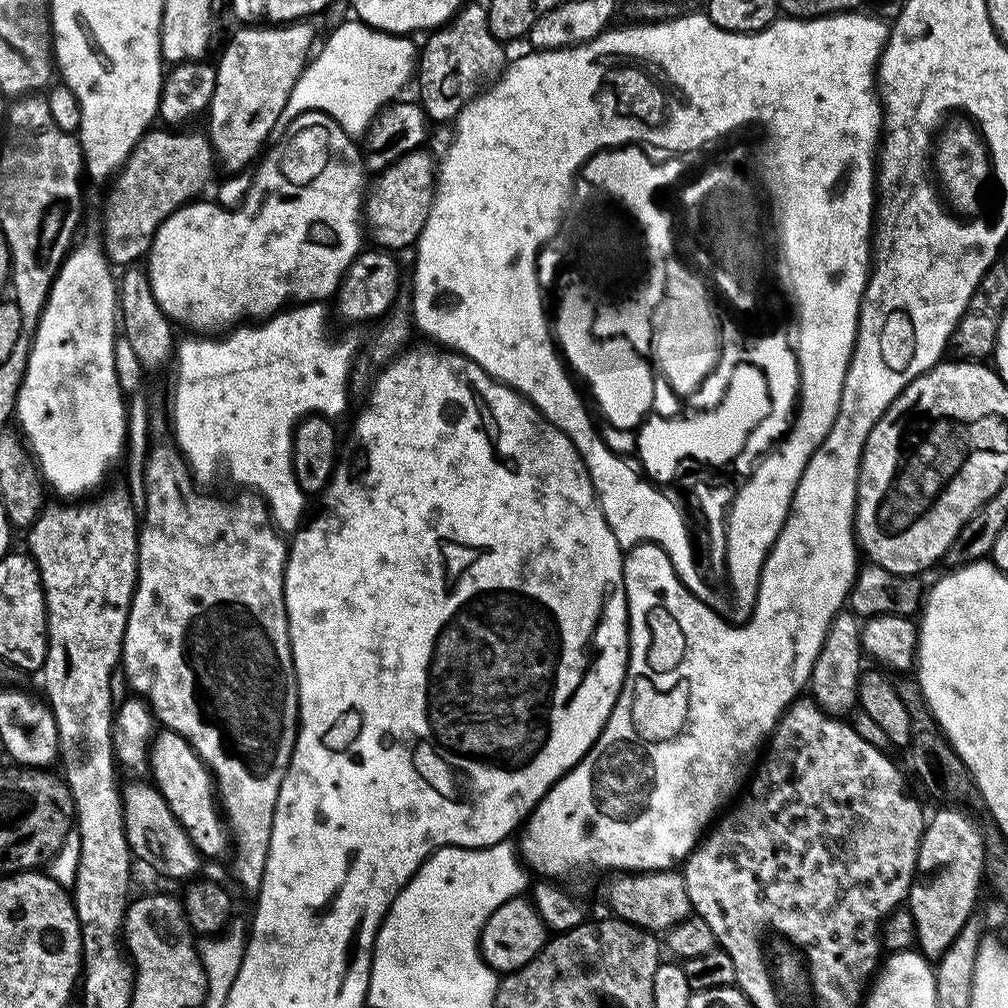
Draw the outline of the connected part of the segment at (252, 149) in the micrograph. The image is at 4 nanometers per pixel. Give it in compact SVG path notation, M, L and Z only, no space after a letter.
M287 22L283 24L261 23L259 26L240 26L233 34L232 41L224 48L220 61L215 61L216 85L214 98L206 113L208 129L206 134L212 141L212 147L218 155L221 165L224 164L232 174L240 174L244 167L265 151L264 143L268 135L276 128L280 116L285 115L284 107L304 72L304 66L310 59L308 47L312 44L312 28L308 22Z

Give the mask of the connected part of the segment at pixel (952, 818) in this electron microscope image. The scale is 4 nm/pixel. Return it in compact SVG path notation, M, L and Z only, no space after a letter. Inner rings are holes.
M944 806L948 808L940 808L936 813L931 813L930 819L924 825L924 837L920 839L920 849L918 850L918 862L916 863L916 879L912 882L912 889L908 891L908 899L906 901L906 909L913 916L913 926L916 928L915 943L918 945L919 951L923 952L929 958L939 958L950 946L950 942L954 942L954 938L958 938L958 930L962 930L962 926L966 926L966 922L977 911L976 895L980 892L980 880L985 879L984 871L984 833L981 825L976 825L970 817L964 812L959 812L959 807Z

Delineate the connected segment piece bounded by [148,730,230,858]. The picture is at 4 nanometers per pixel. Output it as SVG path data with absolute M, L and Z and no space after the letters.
M171 730L157 731L148 750L148 768L152 772L151 783L166 798L171 812L201 855L206 858L225 855L230 838L218 807L215 783L188 740Z

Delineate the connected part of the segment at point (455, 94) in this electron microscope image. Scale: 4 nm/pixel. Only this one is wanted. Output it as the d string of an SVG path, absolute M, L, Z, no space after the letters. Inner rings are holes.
M465 3L447 24L429 36L432 37L418 52L419 103L433 121L452 120L455 116L457 119L469 101L481 91L480 83L487 76L499 77L505 71L505 45L490 30L488 10L483 3Z

